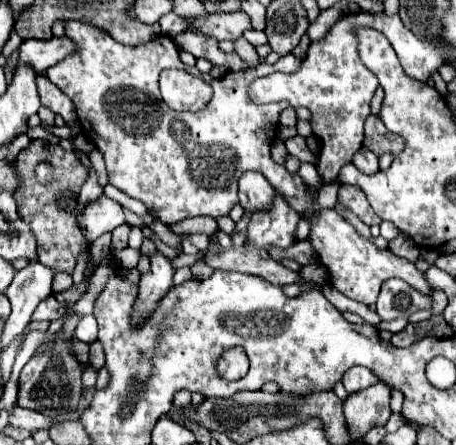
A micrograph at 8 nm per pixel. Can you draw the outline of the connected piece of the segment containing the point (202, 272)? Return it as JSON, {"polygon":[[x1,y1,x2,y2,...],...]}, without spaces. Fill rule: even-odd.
{"polygon":[[199,259,195,265,191,265,191,273,195,279,207,279,207,277,211,277,213,269,203,259]]}

